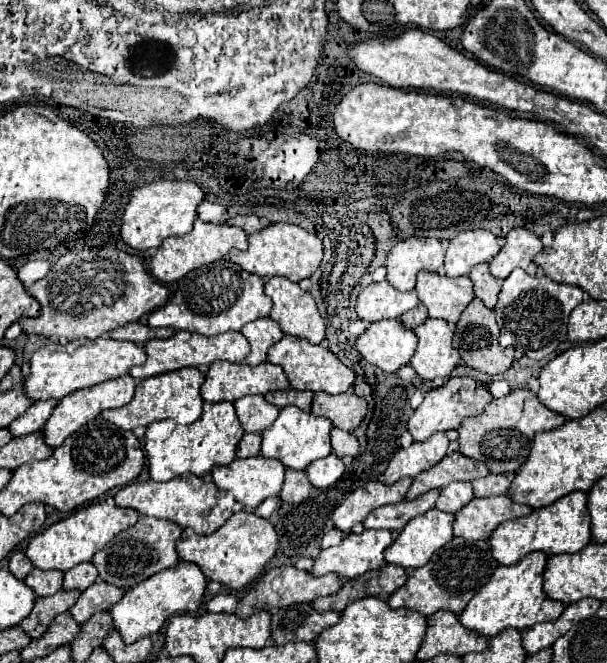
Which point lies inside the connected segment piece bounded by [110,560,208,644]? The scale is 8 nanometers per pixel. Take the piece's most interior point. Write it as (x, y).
(144, 609)

